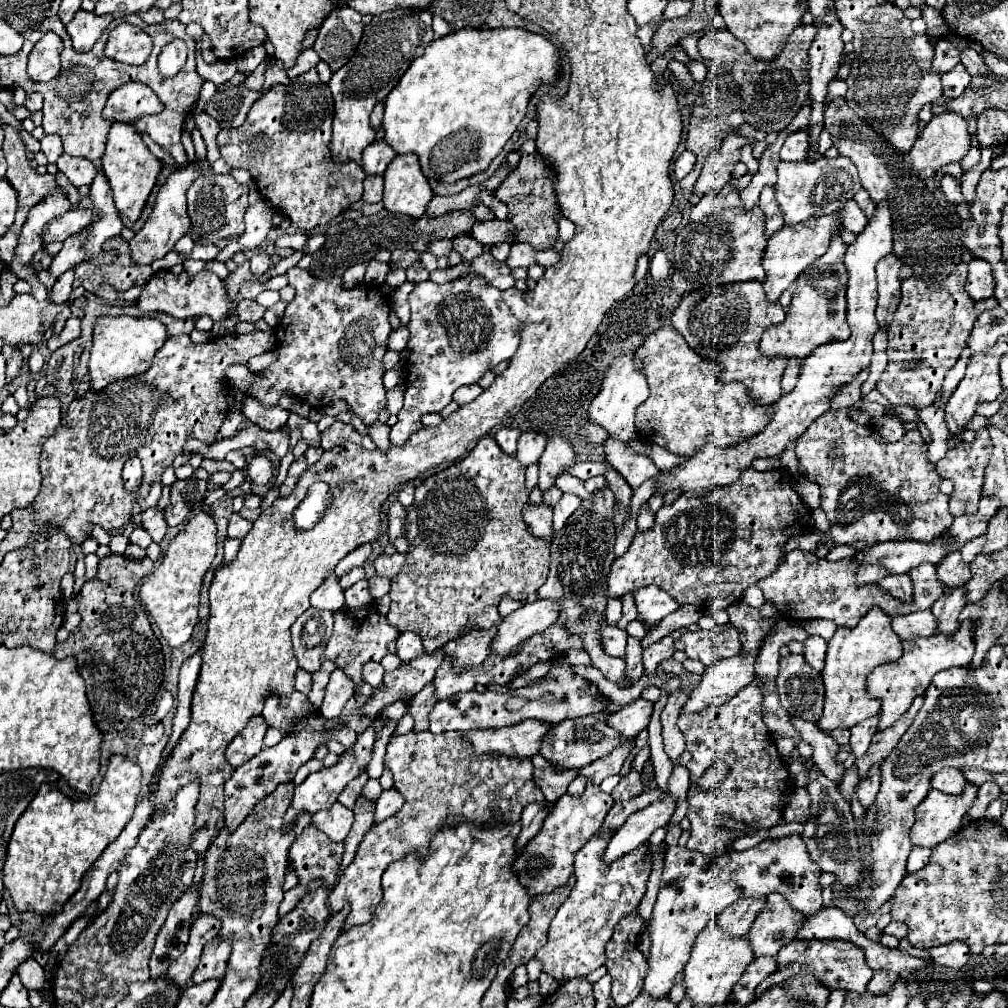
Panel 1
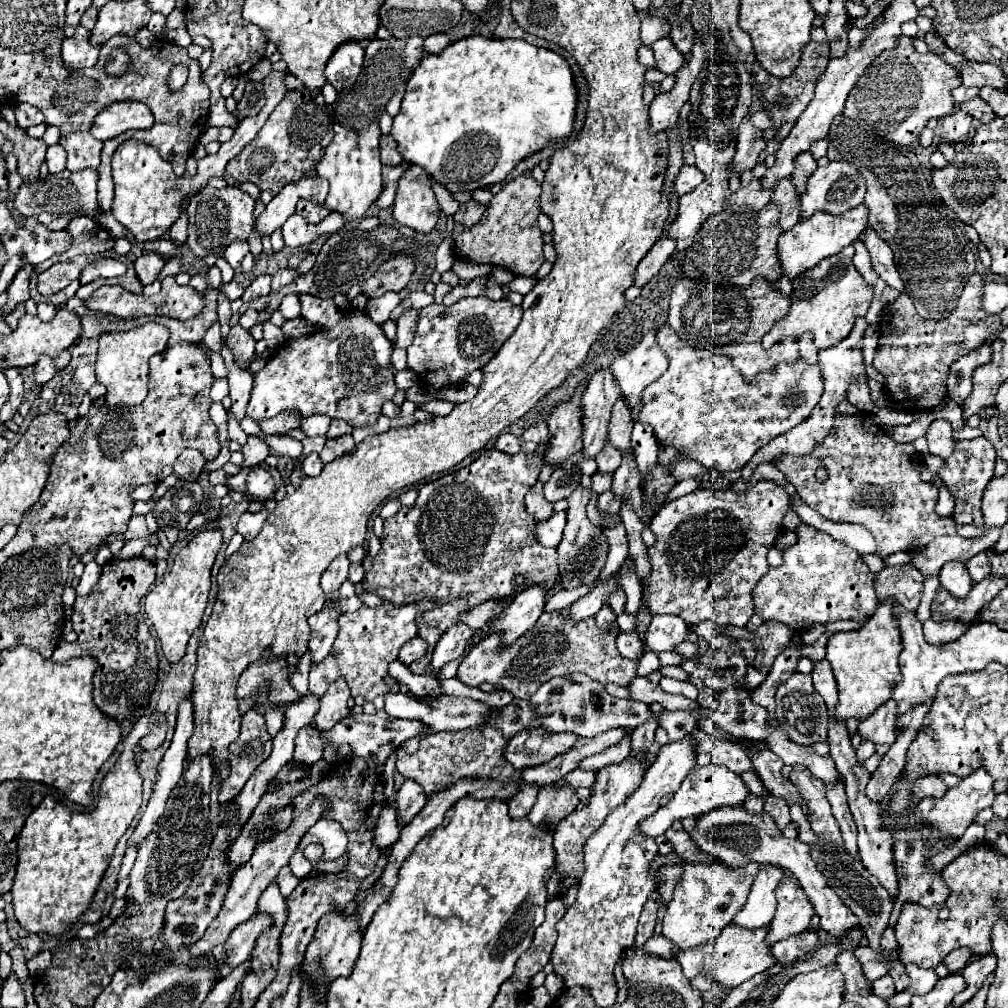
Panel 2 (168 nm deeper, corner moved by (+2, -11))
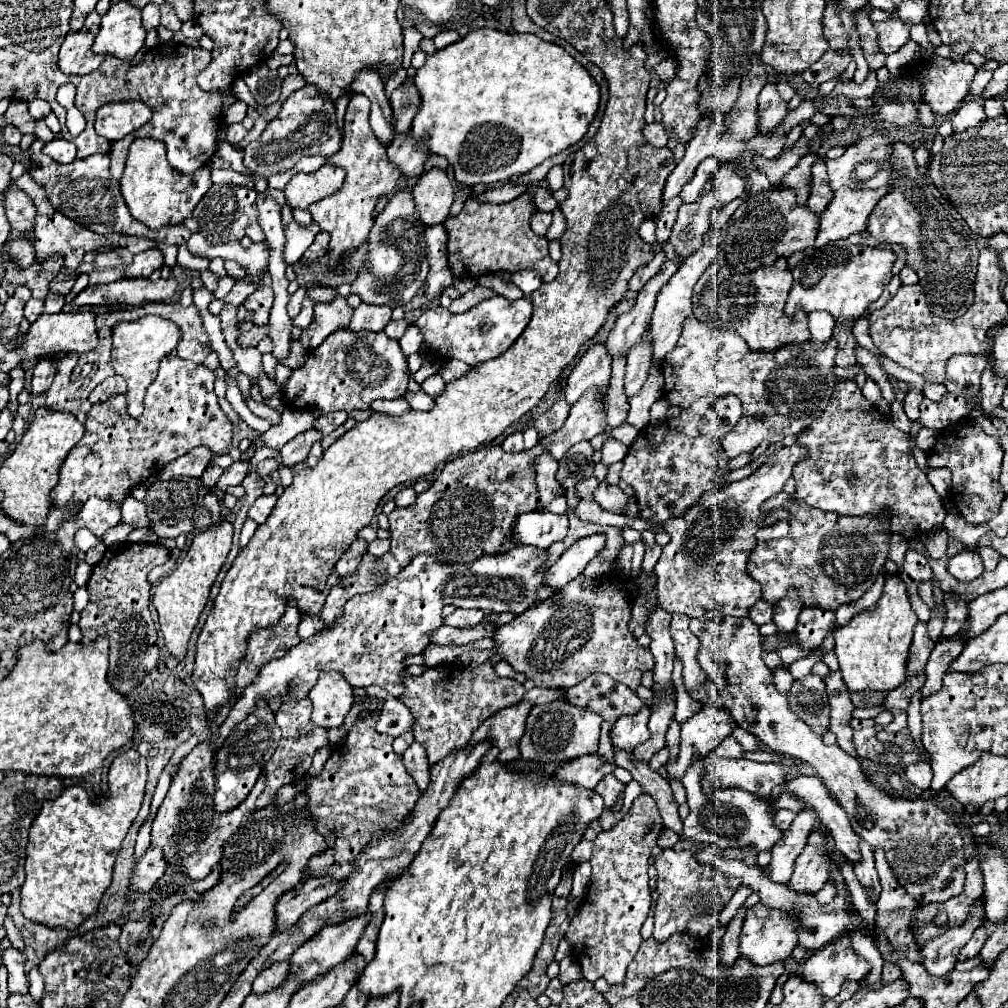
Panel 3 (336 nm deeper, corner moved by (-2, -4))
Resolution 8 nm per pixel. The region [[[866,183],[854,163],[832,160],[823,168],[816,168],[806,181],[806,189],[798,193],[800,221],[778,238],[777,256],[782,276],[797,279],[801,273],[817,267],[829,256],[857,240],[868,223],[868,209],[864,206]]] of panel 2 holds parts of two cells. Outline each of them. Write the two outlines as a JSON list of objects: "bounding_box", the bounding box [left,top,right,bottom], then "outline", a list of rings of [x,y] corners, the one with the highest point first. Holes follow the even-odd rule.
[{"bounding_box":[798,160,866,221],"outline":[[[832,160],[823,168],[816,168],[806,181],[806,189],[798,193],[800,221],[808,220],[817,212],[828,212],[838,215],[864,204],[866,183],[854,163]]]},{"bounding_box":[777,204,868,280],"outline":[[[864,204],[838,215],[817,212],[808,220],[797,222],[791,230],[782,232],[778,238],[777,256],[782,276],[787,276],[789,280],[797,279],[801,273],[817,267],[817,264],[829,259],[829,256],[841,253],[843,248],[851,245],[865,231],[867,223],[868,209]]]}]

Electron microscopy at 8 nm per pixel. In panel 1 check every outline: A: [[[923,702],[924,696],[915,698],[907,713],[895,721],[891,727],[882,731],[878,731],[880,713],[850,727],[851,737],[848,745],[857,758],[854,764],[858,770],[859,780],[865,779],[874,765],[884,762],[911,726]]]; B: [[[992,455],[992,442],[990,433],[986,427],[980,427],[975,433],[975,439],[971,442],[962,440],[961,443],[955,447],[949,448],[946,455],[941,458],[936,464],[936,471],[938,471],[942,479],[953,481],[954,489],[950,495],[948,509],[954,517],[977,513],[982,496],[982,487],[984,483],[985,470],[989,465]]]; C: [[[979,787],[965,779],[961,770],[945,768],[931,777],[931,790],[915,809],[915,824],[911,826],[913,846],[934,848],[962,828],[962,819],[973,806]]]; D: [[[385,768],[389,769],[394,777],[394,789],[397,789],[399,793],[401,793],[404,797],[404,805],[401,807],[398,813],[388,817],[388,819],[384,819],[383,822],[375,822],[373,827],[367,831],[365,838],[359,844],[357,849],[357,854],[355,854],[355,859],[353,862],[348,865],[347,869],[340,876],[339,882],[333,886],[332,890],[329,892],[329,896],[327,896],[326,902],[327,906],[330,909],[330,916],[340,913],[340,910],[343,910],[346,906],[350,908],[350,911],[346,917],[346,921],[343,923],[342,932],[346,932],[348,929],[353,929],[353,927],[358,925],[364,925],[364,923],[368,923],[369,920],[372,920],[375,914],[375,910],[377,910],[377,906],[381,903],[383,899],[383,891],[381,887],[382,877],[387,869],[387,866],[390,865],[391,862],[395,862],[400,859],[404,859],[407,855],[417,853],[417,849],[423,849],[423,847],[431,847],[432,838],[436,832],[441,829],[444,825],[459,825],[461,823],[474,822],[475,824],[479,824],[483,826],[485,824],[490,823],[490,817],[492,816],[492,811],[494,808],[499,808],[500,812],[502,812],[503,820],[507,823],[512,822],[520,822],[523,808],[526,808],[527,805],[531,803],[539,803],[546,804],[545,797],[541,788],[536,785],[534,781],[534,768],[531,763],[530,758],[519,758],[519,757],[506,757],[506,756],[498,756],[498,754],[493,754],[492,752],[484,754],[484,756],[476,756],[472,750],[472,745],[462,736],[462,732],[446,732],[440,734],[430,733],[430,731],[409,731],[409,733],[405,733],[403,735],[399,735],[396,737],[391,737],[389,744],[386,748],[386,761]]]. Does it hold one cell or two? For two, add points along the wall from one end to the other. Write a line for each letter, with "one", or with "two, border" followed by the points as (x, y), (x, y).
A: two, border (878, 731), (871, 738), (868, 749), (857, 758)
B: one
C: two, border (968, 782), (958, 795), (931, 789)
D: one

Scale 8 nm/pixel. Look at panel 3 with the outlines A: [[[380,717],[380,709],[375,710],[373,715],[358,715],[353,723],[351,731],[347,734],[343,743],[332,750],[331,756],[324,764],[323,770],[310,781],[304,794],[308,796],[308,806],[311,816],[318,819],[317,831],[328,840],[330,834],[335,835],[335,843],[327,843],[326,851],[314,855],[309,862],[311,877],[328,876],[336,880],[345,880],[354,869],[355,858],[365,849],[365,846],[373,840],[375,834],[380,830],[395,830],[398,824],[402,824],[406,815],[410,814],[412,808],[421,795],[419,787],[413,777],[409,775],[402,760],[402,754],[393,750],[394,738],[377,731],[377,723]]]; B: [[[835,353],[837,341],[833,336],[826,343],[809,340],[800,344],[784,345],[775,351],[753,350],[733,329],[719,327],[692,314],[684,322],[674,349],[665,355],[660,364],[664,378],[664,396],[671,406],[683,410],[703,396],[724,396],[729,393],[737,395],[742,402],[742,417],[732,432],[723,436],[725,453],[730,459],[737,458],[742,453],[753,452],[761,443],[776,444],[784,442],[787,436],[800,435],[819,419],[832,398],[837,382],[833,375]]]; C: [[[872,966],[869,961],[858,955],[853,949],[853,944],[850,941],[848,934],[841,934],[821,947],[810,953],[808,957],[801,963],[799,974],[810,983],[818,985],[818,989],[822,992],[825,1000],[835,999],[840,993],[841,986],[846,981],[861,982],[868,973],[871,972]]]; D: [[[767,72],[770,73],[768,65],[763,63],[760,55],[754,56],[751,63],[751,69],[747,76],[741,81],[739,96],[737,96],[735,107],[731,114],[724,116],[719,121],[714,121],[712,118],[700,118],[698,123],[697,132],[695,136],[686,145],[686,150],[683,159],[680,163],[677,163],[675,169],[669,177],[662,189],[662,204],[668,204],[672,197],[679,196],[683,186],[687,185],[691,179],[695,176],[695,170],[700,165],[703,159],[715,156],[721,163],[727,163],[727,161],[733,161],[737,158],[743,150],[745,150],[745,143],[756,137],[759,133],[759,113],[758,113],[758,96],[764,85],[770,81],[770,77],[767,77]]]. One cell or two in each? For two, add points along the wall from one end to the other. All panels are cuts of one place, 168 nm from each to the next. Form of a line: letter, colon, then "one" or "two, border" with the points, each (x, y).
A: one
B: one
C: one
D: one

